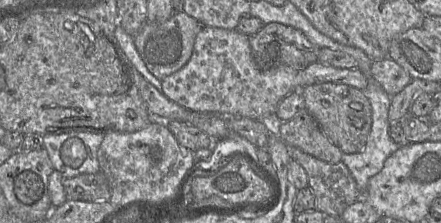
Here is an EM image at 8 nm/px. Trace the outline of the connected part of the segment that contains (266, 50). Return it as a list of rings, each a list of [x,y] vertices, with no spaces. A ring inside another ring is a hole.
[[[268,23],[250,36],[252,56],[263,71],[279,66],[302,70],[318,61],[320,47],[300,31],[281,23]]]

